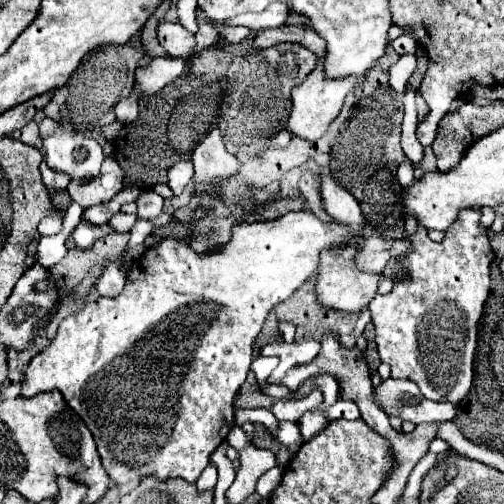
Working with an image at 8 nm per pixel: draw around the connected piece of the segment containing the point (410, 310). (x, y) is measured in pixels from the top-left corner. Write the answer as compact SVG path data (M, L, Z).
M465 208L457 214L457 220L445 232L443 242L433 242L425 226L407 236L409 254L399 258L399 268L393 272L393 290L389 294L375 294L369 304L375 344L381 362L391 366L391 378L413 380L425 398L433 402L459 404L473 384L473 358L477 348L477 326L481 322L485 302L491 294L491 262L495 258L489 244L487 228L481 226L481 212Z

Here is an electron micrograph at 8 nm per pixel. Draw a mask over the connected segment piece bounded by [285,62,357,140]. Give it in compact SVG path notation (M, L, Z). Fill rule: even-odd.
M319 62L315 66L315 70L299 84L293 88L291 92L291 114L289 114L289 120L285 124L287 132L291 132L293 136L299 136L303 140L317 140L327 128L329 124L337 118L337 114L341 112L343 108L343 100L347 96L347 92L355 86L355 78L345 78L345 80L331 80L331 78L325 78L323 74L323 64Z

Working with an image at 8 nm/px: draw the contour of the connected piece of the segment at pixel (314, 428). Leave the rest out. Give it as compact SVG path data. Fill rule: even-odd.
M305 412L303 418L299 420L299 430L301 430L301 434L303 434L305 440L311 440L325 426L327 426L327 420L323 416L319 416L319 414L313 414L313 412Z

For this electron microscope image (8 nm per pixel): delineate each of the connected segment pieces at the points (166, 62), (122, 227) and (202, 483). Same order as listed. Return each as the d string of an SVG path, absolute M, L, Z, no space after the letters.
M153 58L151 64L135 70L135 82L141 86L141 94L155 94L181 76L183 68L185 62L181 58Z
M119 212L112 216L108 224L115 232L128 232L137 221L136 214L125 214Z
M209 464L209 466L203 470L203 474L199 476L197 488L199 488L199 492L201 492L201 490L207 490L207 488L213 488L215 482L217 482L217 468L215 468L213 464Z

